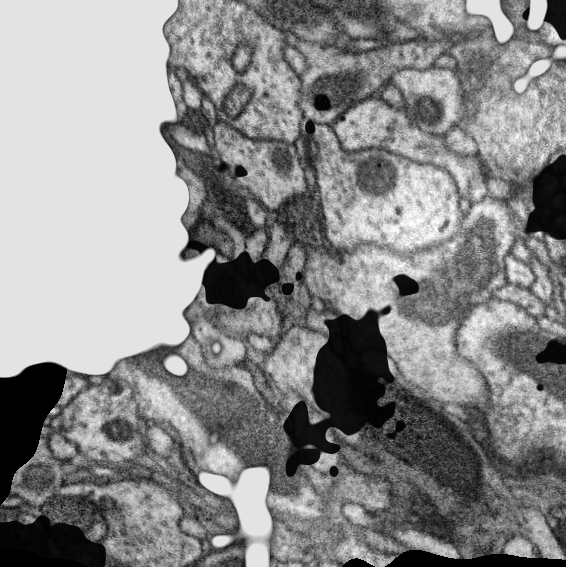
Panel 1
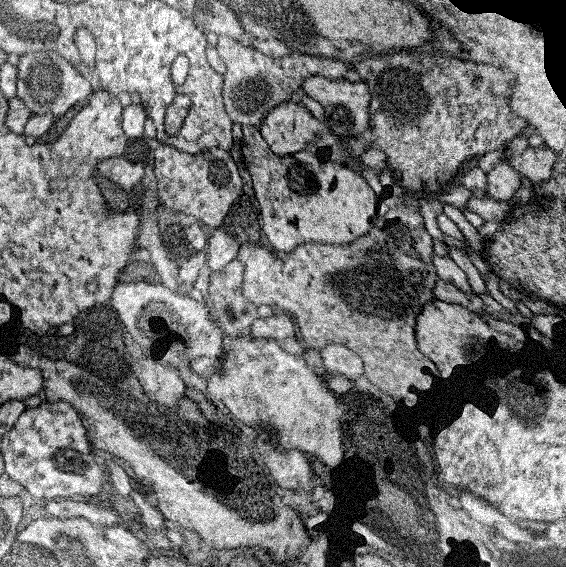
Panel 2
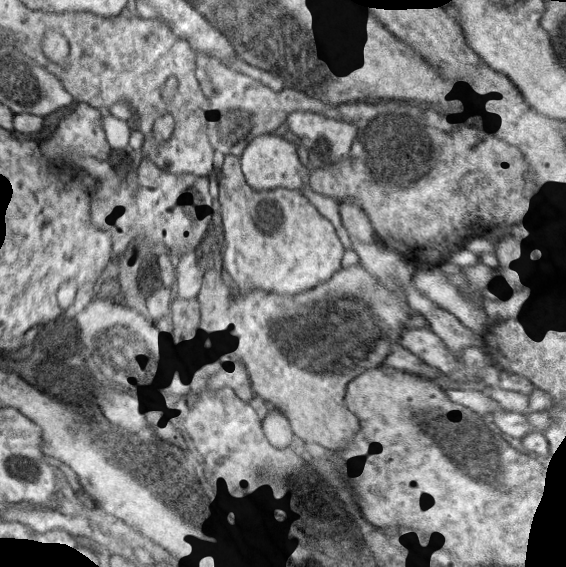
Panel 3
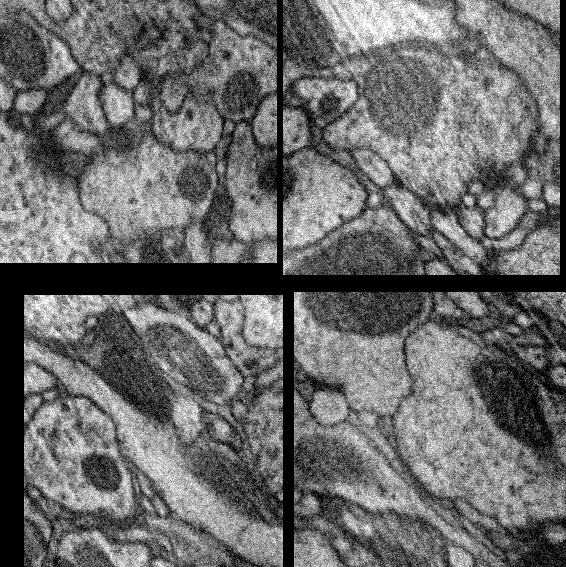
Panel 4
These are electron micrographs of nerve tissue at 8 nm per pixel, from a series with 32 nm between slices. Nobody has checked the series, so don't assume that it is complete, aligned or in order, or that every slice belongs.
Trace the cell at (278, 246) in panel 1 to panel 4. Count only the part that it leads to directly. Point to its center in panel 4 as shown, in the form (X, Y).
(197, 242)

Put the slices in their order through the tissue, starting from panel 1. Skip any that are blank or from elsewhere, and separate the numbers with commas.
1, 2, 3, 4

